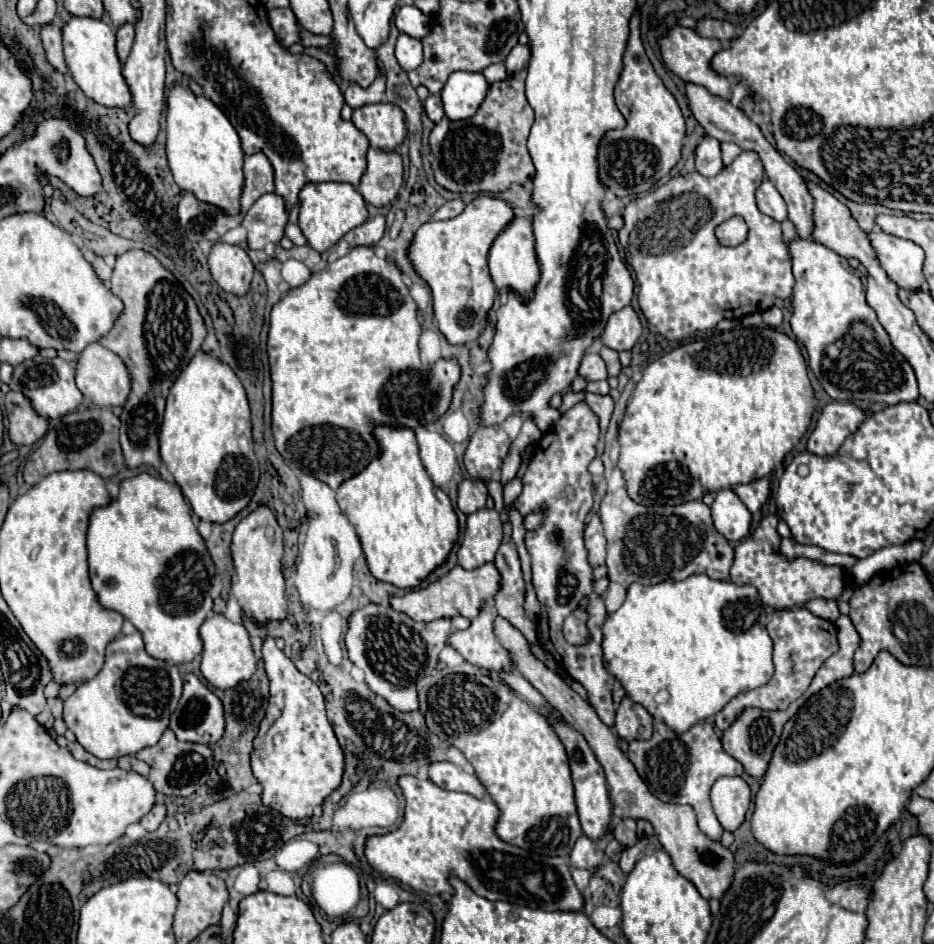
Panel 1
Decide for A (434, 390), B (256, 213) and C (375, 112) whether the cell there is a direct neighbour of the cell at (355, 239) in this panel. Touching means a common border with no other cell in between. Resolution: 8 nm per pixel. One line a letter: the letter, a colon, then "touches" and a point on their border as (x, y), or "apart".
A: touches (364, 245)
B: apart
C: apart

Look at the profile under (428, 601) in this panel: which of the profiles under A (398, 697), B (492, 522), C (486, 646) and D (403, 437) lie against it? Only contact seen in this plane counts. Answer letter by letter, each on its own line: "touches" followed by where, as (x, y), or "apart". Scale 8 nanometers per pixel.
A: touches (414, 619)
B: touches (476, 567)
C: touches (481, 610)
D: touches (413, 589)

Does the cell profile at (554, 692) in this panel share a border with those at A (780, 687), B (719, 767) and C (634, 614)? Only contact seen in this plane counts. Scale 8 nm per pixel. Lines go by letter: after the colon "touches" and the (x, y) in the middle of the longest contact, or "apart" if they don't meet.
A: apart
B: touches (669, 802)
C: apart

